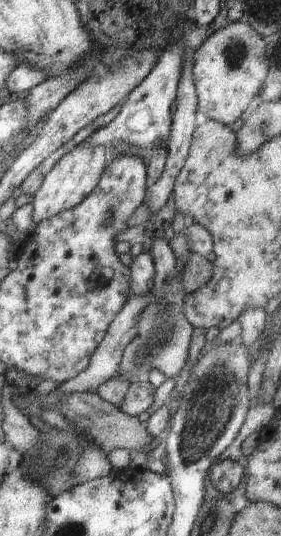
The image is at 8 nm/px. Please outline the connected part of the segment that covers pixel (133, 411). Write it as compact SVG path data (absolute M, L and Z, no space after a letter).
M162 374L162 377L158 381L133 382L126 394L126 399L122 401L122 405L118 405L117 407L128 415L145 418L146 411L154 403L154 393L156 393L157 385L164 383L166 378L167 376Z

